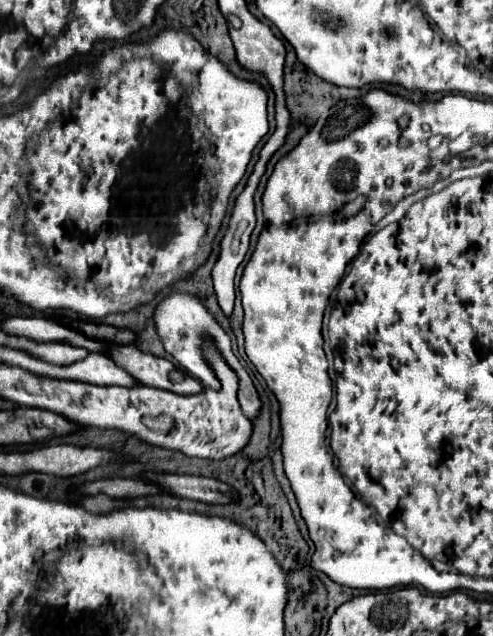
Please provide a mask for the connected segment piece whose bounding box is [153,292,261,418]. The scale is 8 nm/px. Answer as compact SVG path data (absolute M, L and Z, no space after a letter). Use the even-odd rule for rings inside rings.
M169 292L155 308L155 314L153 314L153 322L155 322L155 330L157 330L157 336L161 338L163 342L163 348L165 352L169 352L195 380L203 382L207 388L213 388L213 390L219 390L221 384L219 384L219 378L215 376L215 372L209 368L209 364L205 362L203 358L203 352L201 352L201 332L203 334L209 334L213 336L213 340L217 340L217 346L221 350L221 354L225 356L225 360L231 364L231 368L239 374L239 404L241 404L241 410L247 418L255 418L259 408L261 408L261 400L257 396L257 390L253 386L253 380L249 378L247 370L241 366L241 362L235 358L235 354L231 352L231 338L227 336L227 332L219 326L219 322L215 320L215 316L209 312L209 308L203 304L203 300L199 296L189 296L189 294L181 294L181 292Z

